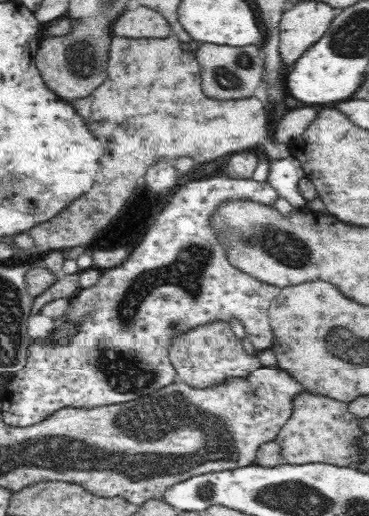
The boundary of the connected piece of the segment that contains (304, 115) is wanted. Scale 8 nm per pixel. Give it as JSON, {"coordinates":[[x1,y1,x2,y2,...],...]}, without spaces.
{"coordinates":[[305,106,302,109,294,109,294,111,289,111,287,114,282,117,282,121,279,121,276,125,276,129,271,134,271,137,274,138,274,141,279,143,288,143,292,138,297,138,302,135,302,132,318,117,318,111,320,108,332,108,332,107,314,107,314,106]]}

